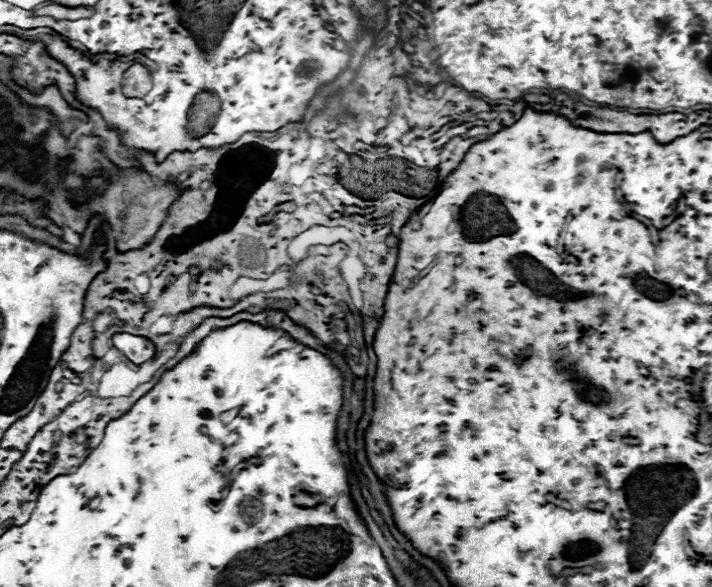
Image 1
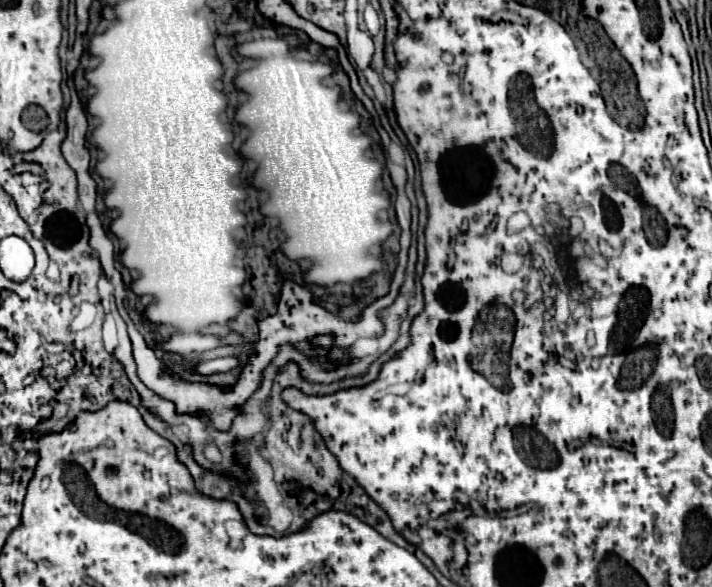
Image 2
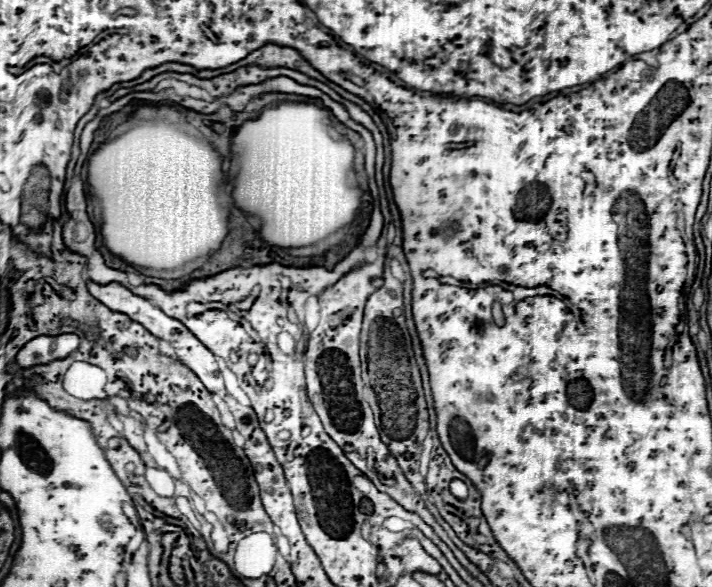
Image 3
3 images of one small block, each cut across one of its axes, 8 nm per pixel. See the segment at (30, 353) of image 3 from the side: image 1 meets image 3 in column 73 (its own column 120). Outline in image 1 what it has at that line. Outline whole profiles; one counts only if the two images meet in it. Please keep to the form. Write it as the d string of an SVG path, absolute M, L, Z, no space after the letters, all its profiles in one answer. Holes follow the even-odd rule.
M126 332L124 334L114 334L112 344L114 344L114 348L118 348L136 366L150 360L156 354L156 348L148 338L126 334Z

